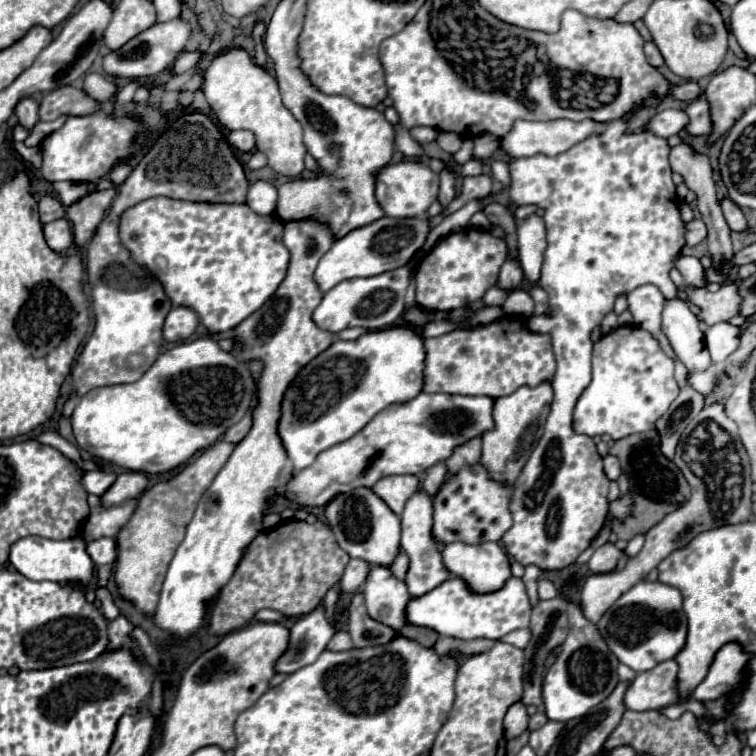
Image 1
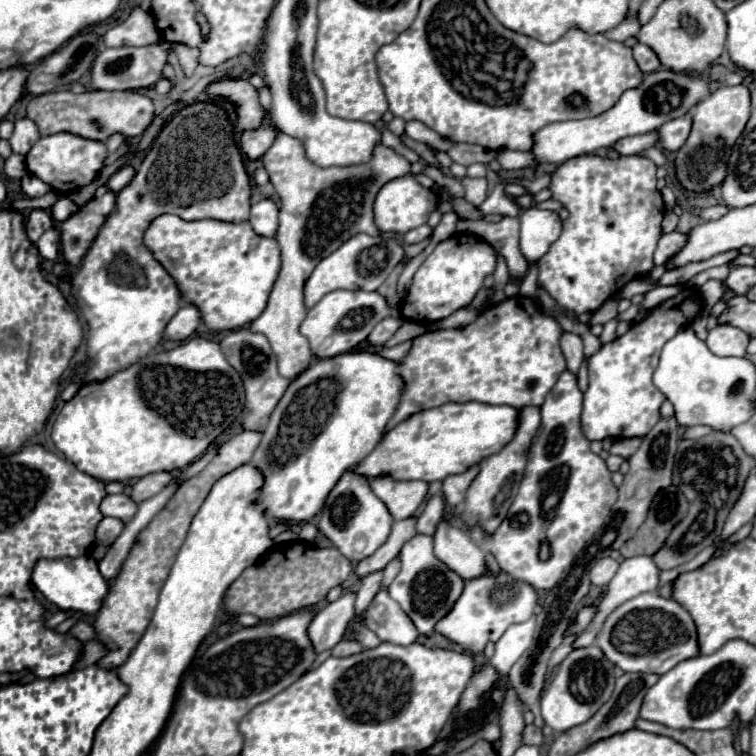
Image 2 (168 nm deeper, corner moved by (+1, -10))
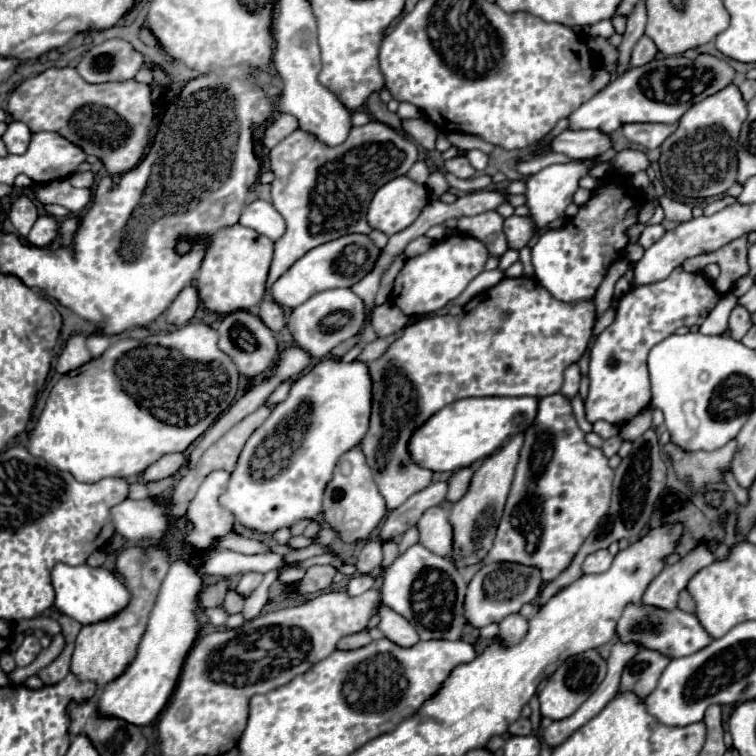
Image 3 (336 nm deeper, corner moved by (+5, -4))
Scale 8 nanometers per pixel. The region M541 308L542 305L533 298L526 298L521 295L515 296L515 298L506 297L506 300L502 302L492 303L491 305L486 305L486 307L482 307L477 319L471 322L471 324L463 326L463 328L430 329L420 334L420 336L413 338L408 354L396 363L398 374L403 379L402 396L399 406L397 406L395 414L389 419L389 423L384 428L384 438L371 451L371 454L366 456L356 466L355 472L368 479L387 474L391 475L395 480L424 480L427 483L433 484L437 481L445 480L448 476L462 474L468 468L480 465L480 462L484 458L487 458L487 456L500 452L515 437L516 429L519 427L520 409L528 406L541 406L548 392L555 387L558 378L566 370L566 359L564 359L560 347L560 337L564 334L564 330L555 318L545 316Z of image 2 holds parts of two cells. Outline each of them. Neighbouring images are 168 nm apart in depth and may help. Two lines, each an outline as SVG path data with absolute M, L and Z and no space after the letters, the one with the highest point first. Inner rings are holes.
M521 295L506 297L502 302L482 307L477 319L463 328L430 329L413 338L408 354L396 363L398 374L403 379L402 396L383 434L387 435L392 428L414 414L450 402L474 401L509 405L518 409L541 406L548 392L555 387L558 378L566 370L566 359L560 347L560 337L564 330L555 318L545 316L541 308L542 305L533 298Z
M450 402L419 412L392 428L366 456L355 472L368 479L391 475L395 480L424 480L433 484L480 465L487 456L500 452L515 437L520 409L481 402Z

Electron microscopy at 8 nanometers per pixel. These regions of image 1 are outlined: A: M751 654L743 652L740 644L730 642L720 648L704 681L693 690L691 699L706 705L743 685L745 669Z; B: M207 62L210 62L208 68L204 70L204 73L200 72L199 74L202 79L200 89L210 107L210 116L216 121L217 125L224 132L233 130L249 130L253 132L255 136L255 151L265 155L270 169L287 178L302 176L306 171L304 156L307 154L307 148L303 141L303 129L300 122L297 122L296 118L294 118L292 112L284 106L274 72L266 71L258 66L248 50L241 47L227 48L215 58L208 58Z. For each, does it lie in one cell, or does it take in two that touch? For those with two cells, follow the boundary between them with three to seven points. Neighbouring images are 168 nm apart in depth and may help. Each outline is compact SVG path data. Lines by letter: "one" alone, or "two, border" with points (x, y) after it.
A: one
B: one

